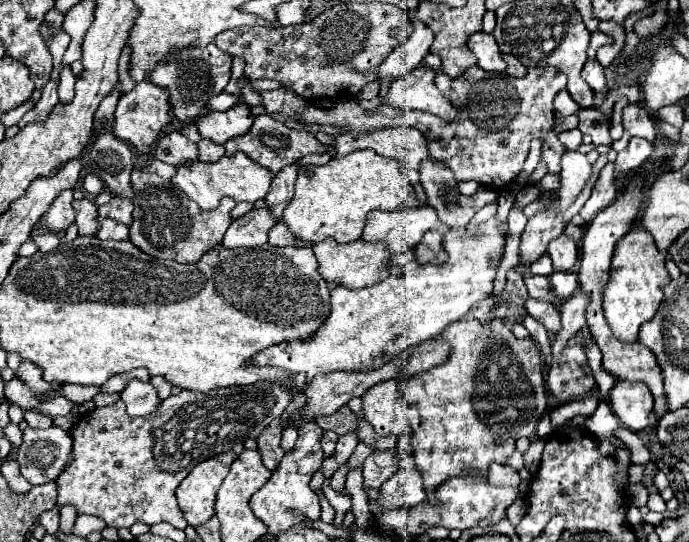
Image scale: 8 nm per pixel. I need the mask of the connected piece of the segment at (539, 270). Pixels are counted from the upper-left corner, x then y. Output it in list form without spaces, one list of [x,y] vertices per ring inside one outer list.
[[[544,253],[540,259],[536,259],[532,265],[530,265],[530,269],[532,269],[532,273],[536,273],[536,275],[550,275],[554,269],[552,269],[552,263],[550,263],[550,257]]]

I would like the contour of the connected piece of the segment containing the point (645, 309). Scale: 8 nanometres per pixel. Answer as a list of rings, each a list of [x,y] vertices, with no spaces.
[[[632,229],[622,241],[618,243],[612,265],[610,265],[610,279],[604,287],[604,317],[620,341],[636,341],[638,329],[642,323],[650,321],[660,307],[664,297],[664,285],[668,285],[670,275],[664,265],[664,255],[658,253],[652,237],[644,229]]]

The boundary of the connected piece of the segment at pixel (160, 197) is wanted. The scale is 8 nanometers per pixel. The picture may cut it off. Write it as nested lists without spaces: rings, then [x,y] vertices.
[[[152,157],[148,165],[136,165],[132,171],[132,189],[134,189],[134,223],[130,225],[130,241],[144,253],[158,259],[174,259],[178,263],[196,263],[212,245],[224,239],[226,229],[232,223],[230,211],[236,207],[236,201],[224,197],[220,205],[212,211],[200,211],[184,193],[174,189],[170,175],[176,173],[176,167],[158,161]]]

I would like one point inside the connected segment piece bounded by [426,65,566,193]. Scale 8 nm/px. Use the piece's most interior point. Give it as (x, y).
(488, 145)

